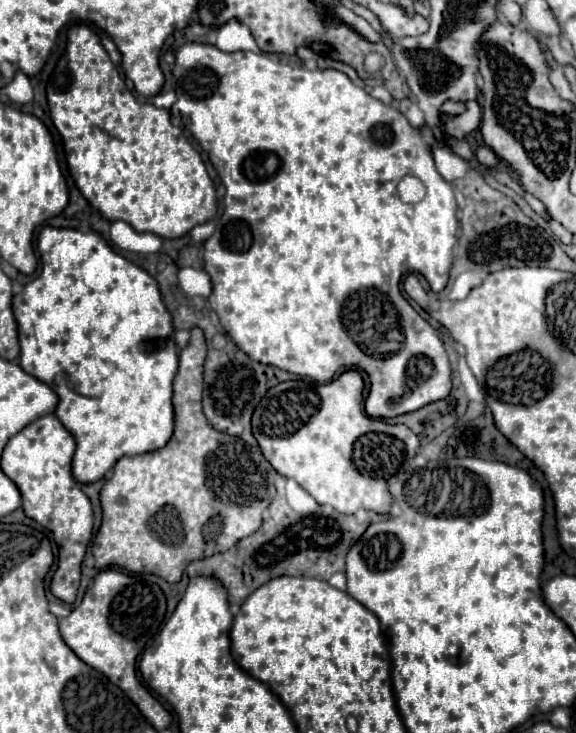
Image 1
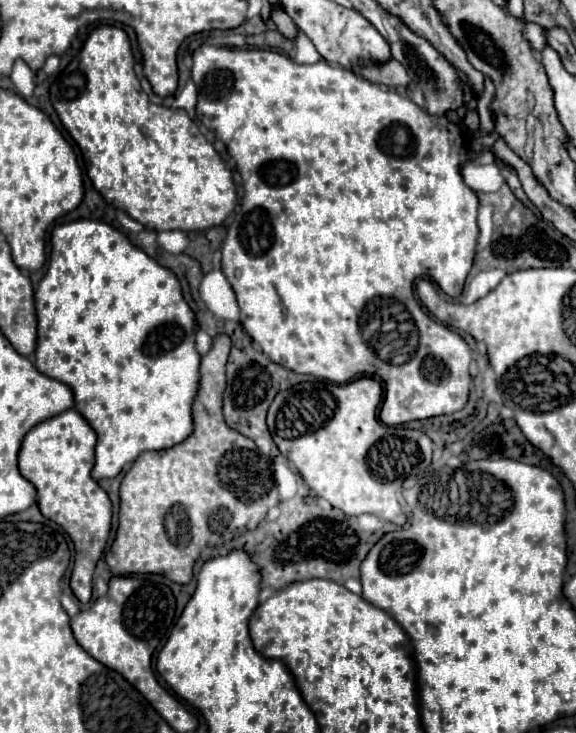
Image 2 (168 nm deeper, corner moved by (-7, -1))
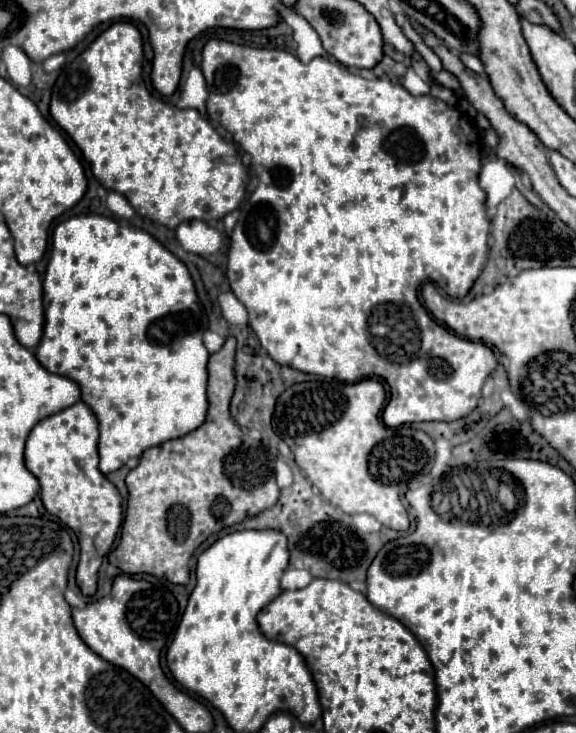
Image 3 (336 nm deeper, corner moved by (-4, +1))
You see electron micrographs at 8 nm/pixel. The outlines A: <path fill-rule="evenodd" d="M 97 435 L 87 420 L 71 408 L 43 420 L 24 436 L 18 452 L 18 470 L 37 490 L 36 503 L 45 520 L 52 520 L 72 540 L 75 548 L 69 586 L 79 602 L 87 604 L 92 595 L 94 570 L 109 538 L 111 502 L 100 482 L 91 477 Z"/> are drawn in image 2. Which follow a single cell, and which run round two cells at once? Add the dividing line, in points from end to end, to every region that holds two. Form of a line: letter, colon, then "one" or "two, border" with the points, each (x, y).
A: one

